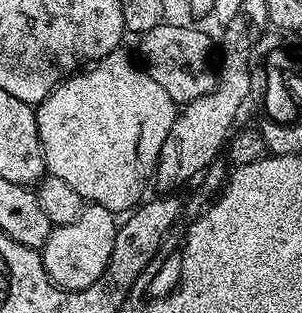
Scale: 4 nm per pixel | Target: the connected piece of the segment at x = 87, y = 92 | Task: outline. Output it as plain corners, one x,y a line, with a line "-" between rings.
115,51
110,53
107,57
103,57
101,61
91,64
89,67
83,68
81,71
67,77
65,81
62,81
42,100
42,104
37,106
36,109
38,115
38,134
40,135
49,176
56,179
64,179
64,183
69,183
81,195
83,202
104,207
108,212
115,215
129,214
147,196
146,184
148,186
151,184
154,168
158,165
158,156
162,150
162,144
176,116
176,103
168,95
168,91
164,91
164,87
160,87
160,83
156,83
156,79
152,79
152,75
148,75
145,68
139,67
137,64
134,66
130,62
129,55
122,52

